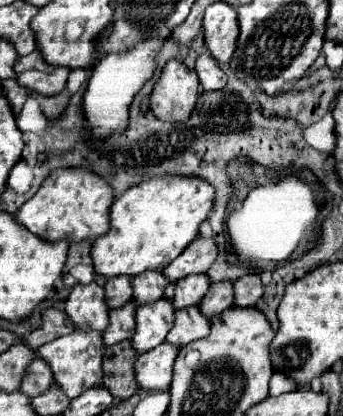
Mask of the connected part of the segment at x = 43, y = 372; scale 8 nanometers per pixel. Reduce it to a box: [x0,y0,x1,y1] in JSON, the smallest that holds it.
[21,357,53,397]

